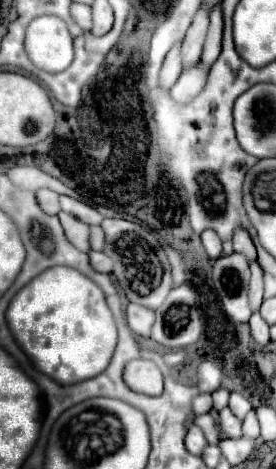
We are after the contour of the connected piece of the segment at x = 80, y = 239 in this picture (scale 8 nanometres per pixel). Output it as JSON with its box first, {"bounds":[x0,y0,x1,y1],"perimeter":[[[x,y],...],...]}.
{"bounds":[59,212,89,252],"perimeter":[[[59,212],[59,220],[61,220],[61,226],[65,230],[65,236],[67,240],[81,252],[89,252],[89,226],[79,222],[77,218],[73,218],[71,214],[65,214],[65,212]]]}

